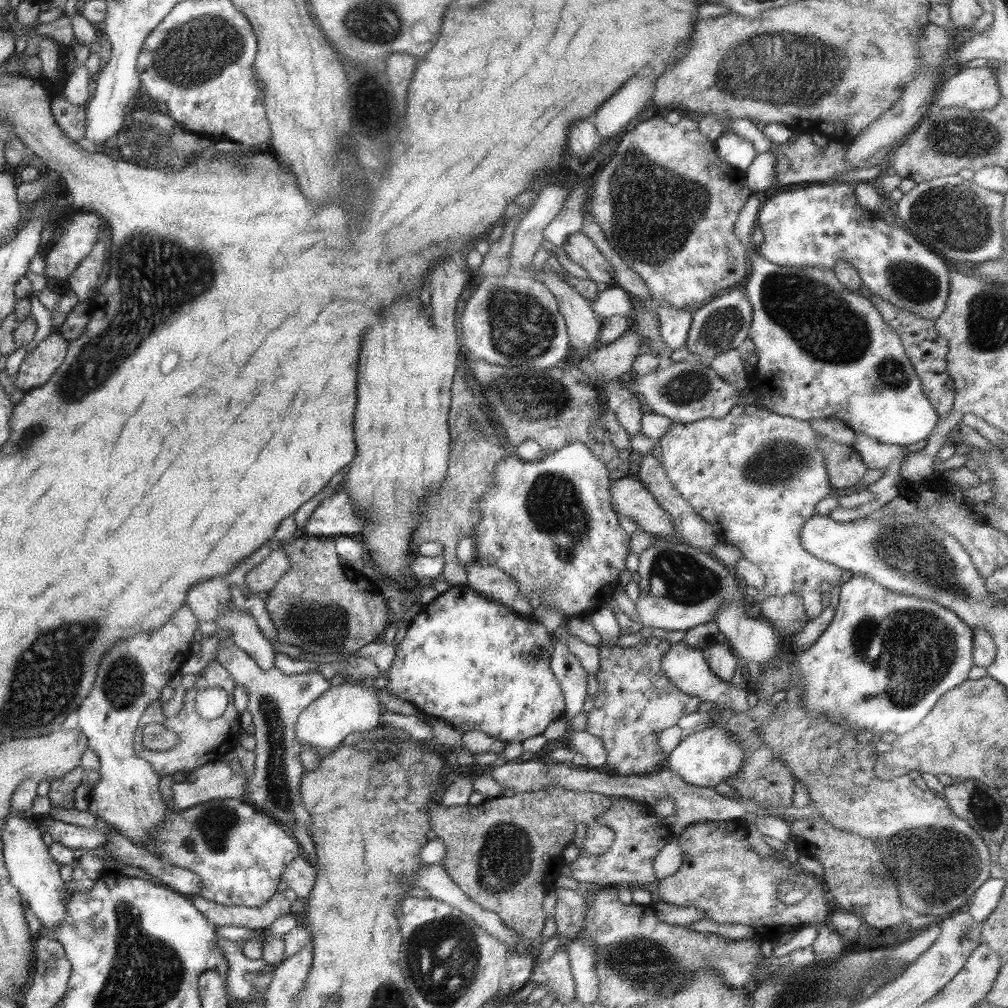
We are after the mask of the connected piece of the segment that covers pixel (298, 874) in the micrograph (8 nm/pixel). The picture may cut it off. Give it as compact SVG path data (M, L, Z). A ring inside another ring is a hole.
M304 855L292 858L286 865L279 880L285 882L287 889L291 889L296 898L306 898L313 886L316 868L312 866Z

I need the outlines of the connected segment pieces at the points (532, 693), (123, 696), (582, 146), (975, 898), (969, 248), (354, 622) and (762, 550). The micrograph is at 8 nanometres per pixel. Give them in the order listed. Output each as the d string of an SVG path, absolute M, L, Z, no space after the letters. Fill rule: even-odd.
M453 585L423 606L423 610L408 622L403 639L394 646L394 657L386 670L387 689L391 695L412 703L420 713L443 721L457 732L477 730L505 744L523 743L529 736L542 734L564 712L559 684L549 669L552 637L531 618L517 616L497 601L464 585ZM533 646L541 646L539 657L532 655Z
M179 607L171 619L165 621L159 630L153 632L139 632L131 636L129 640L119 642L113 646L101 660L97 668L97 678L93 682L93 688L89 691L86 699L77 706L77 730L87 739L87 746L97 755L99 781L92 785L89 811L96 820L105 822L109 827L115 829L121 836L124 836L131 844L141 850L146 848L152 832L157 825L161 825L171 810L161 799L157 782L160 776L152 769L147 760L141 760L133 750L133 739L137 723L142 712L154 700L158 700L162 689L170 682L179 667L191 655L190 645L192 644L193 632L198 628L198 621L189 611L189 608Z
M589 120L573 124L573 128L569 128L569 136L571 138L567 138L567 150L575 158L579 158L582 163L588 161L591 157L595 157L599 145L604 143L601 138L597 138L597 132L595 132L593 124L590 124Z
M989 877L985 882L981 883L977 890L974 890L964 909L975 922L983 922L994 911L999 902L999 897L1002 895L1005 881L1001 877Z
M958 174L917 183L892 207L900 227L943 259L976 264L996 259L1002 253L1003 195L985 190Z
M305 534L289 542L279 540L279 536L273 540L276 548L289 559L289 570L264 597L265 611L273 623L275 638L279 643L295 646L300 653L338 654L344 657L378 640L385 630L387 613L390 611L383 601L377 582L369 580L347 564L341 564L334 550L334 542L323 542Z
M737 404L733 406L725 416L718 419L701 419L693 421L689 424L681 424L672 422L668 430L665 430L664 435L658 440L661 447L661 466L664 468L668 481L674 486L674 489L681 495L690 505L691 508L711 526L719 541L726 544L731 544L738 548L741 557L749 563L758 567L765 577L765 584L763 584L761 595L765 597L783 597L785 594L791 593L792 590L799 590L799 599L801 600L804 615L807 619L817 617L823 606L821 606L820 594L817 586L821 582L829 584L835 592L839 585L842 571L834 565L825 563L817 558L810 556L809 553L803 551L799 545L799 529L803 526L805 520L811 517L814 512L813 508L821 498L832 495L830 482L828 481L827 471L825 468L825 459L823 453L818 449L818 438L820 436L813 432L808 422L802 420L795 420L787 416L779 416L777 413L769 412L761 409L755 404Z

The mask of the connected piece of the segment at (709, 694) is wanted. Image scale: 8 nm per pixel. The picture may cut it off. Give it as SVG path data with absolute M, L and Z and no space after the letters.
M682 641L671 644L661 659L660 667L668 682L674 688L677 688L677 691L697 698L701 702L711 702L713 705L726 705L731 714L749 712L749 706L746 702L749 686L738 686L736 688L730 683L725 683L720 678L717 678L711 672L707 662L705 662L702 651L689 648Z

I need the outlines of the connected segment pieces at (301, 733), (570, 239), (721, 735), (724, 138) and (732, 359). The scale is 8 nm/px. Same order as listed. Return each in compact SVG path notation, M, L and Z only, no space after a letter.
M342 684L329 688L322 696L313 700L299 714L294 724L294 733L301 747L337 747L351 732L367 732L381 724L380 714L385 711L378 701L377 688L373 684Z
M579 232L568 236L562 249L569 260L585 270L587 279L596 284L602 282L611 287L616 286L613 268L587 236Z
M722 723L689 731L663 760L663 767L674 772L691 786L715 787L735 774L741 766L743 755L739 745L730 738Z
M734 133L721 134L714 141L715 154L729 166L736 170L744 171L753 160L755 152L749 142L743 141Z
M732 348L711 360L708 367L727 384L732 384L733 388L739 392L740 389L748 385L747 372L743 369L741 353L744 348Z

